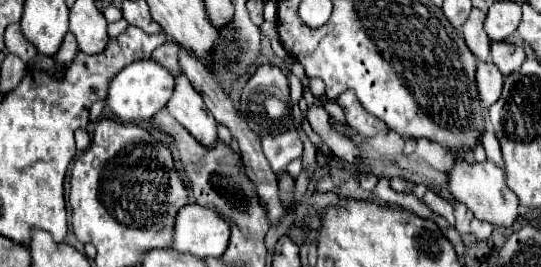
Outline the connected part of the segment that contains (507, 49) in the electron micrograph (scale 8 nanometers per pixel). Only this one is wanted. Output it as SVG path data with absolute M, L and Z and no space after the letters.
M493 41L491 43L491 61L499 67L499 71L507 77L521 69L525 61L525 51L517 43L507 41Z

